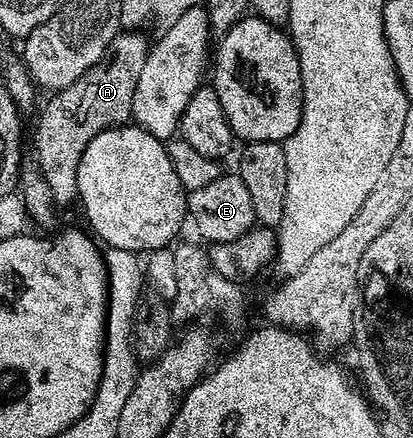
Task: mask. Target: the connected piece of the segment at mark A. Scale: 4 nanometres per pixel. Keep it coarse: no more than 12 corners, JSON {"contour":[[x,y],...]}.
{"contour":[[118,34],[54,91],[33,152],[54,205],[78,199],[83,150],[130,123],[150,41]]}

